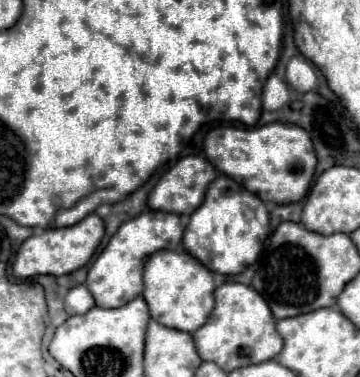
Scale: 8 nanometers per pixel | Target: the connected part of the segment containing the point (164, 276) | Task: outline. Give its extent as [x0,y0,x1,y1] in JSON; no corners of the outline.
[144,249,214,333]

